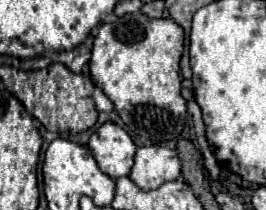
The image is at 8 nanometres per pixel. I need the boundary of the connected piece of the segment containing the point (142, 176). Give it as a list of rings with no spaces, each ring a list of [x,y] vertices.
[[[142,146],[136,150],[130,180],[142,190],[154,190],[180,176],[178,154],[164,146]]]

